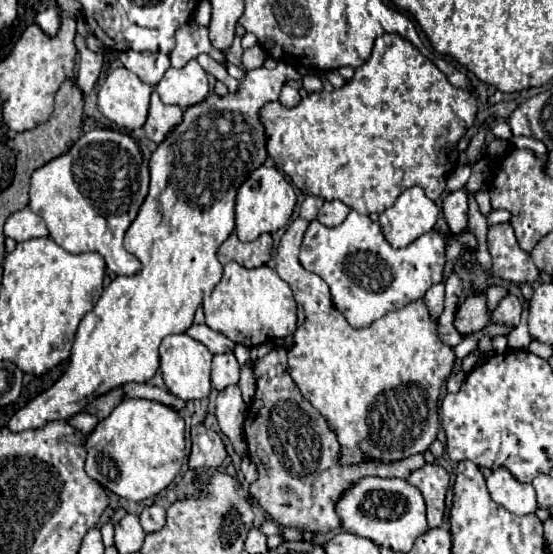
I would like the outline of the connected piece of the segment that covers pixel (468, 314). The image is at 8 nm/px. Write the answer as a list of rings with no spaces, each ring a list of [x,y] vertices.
[[[485,294],[469,296],[461,304],[461,308],[455,312],[455,320],[453,320],[453,326],[463,336],[479,332],[487,324],[489,324],[489,314],[487,314],[487,304],[485,304]]]

